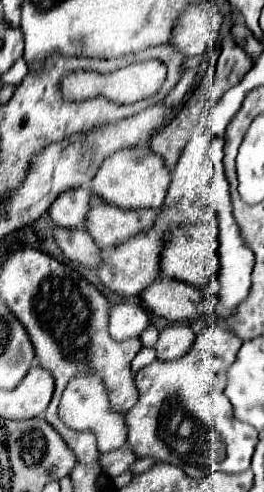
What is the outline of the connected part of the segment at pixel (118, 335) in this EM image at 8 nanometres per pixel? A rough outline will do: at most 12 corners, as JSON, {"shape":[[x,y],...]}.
{"shape":[[118,303],[110,311],[116,341],[140,339],[148,313],[138,303]]}

